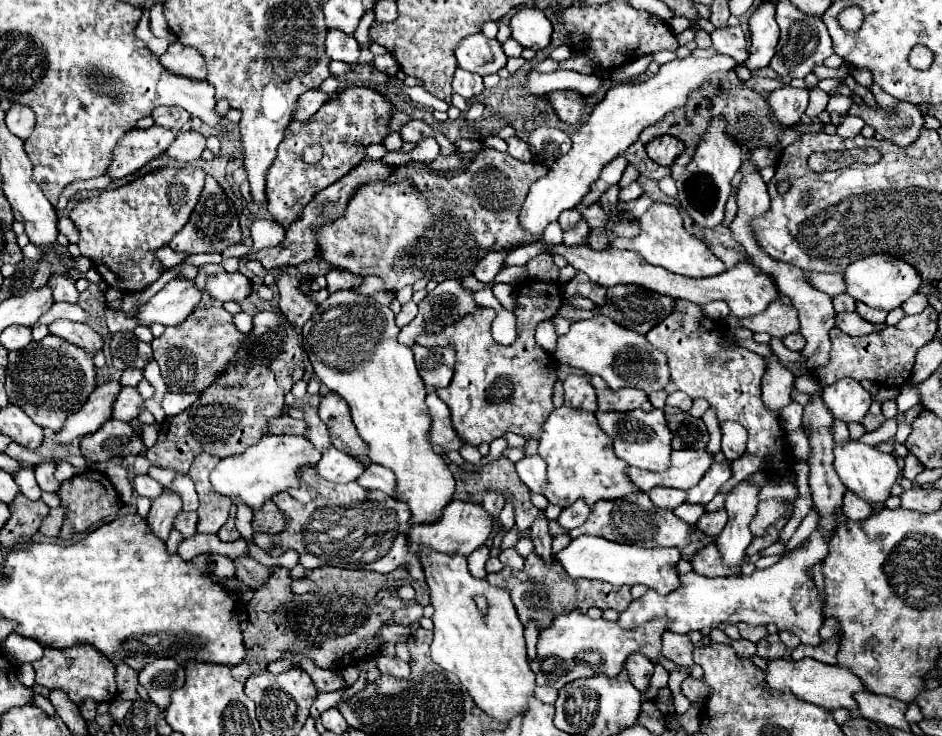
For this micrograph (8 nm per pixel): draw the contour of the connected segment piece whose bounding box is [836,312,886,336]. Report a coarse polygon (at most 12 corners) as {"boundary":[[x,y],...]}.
{"boundary":[[856,312],[838,314],[836,326],[850,336],[880,332],[886,324],[870,324]]}

